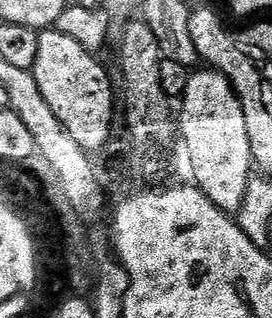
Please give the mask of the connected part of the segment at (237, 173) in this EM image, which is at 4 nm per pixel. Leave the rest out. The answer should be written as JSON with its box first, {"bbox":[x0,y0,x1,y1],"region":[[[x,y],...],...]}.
{"bbox":[179,67,253,214],"region":[[[203,67],[200,73],[192,72],[181,96],[183,110],[179,113],[179,133],[183,136],[183,149],[187,152],[187,165],[191,168],[194,184],[224,213],[234,214],[243,205],[246,185],[253,176],[253,162],[249,147],[249,131],[245,128],[245,115],[235,88],[222,73]]]}

